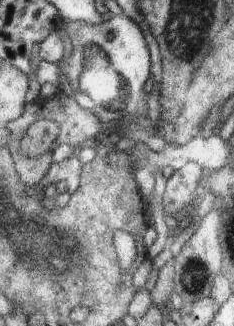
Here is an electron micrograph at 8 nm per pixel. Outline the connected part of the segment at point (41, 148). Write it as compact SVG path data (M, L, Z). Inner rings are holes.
M38 119L29 125L21 141L21 153L29 157L41 157L55 147L59 127L54 120Z

